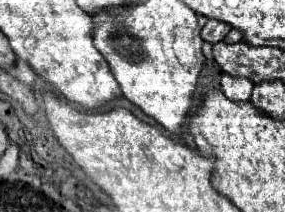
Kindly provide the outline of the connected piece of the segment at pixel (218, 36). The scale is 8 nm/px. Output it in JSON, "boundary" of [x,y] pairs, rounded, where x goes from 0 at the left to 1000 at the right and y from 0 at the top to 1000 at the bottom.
{"boundary":[[[730,90],[730,108],[709,127],[709,184],[737,212],[772,203],[793,165],[800,165],[807,127],[793,127],[793,108],[765,108],[758,90]]]}

